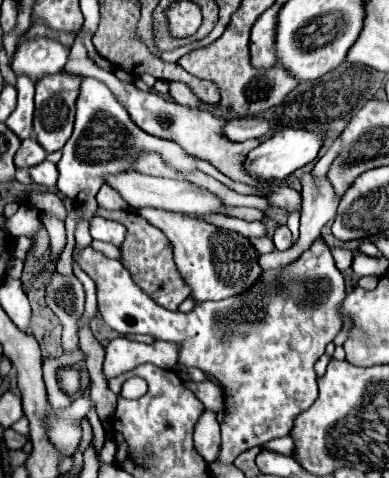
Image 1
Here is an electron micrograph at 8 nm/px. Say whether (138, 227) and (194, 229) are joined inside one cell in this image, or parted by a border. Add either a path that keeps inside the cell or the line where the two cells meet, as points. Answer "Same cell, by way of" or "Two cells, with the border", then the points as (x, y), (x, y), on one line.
Two cells, with the border (136, 210), (140, 216), (143, 216), (150, 224), (160, 228), (169, 238), (173, 246), (176, 266), (188, 284)

